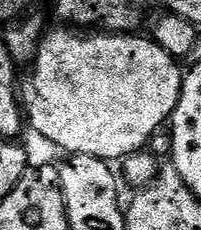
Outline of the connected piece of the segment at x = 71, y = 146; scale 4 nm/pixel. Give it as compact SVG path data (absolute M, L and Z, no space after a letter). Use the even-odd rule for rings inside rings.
M70 29L62 30L66 31L54 31L51 33L51 35L49 35L49 33L46 33L41 36L40 42L38 44L38 55L35 56L32 66L29 68L29 71L31 70L30 76L28 76L27 79L23 81L23 83L21 80L20 83L20 106L24 112L24 119L25 122L28 124L29 130L31 127L31 129L34 130L36 134L43 135L43 137L46 138L48 142L55 143L55 145L58 146L60 150L66 151L65 153L69 153L70 155L87 155L88 157L96 157L97 159L104 159L107 161L121 161L125 159L126 156L143 150L143 148L147 146L146 142L148 142L149 139L152 138L153 135L161 129L161 127L163 130L163 128L165 128L167 124L169 124L170 117L171 115L173 115L174 110L176 109L176 105L180 101L184 71L183 68L178 68L181 67L179 60L174 59L168 53L164 53L164 49L160 49L160 45L158 43L155 43L153 38L146 37L146 39L141 39L141 37L138 36L138 33L75 33L73 30Z

